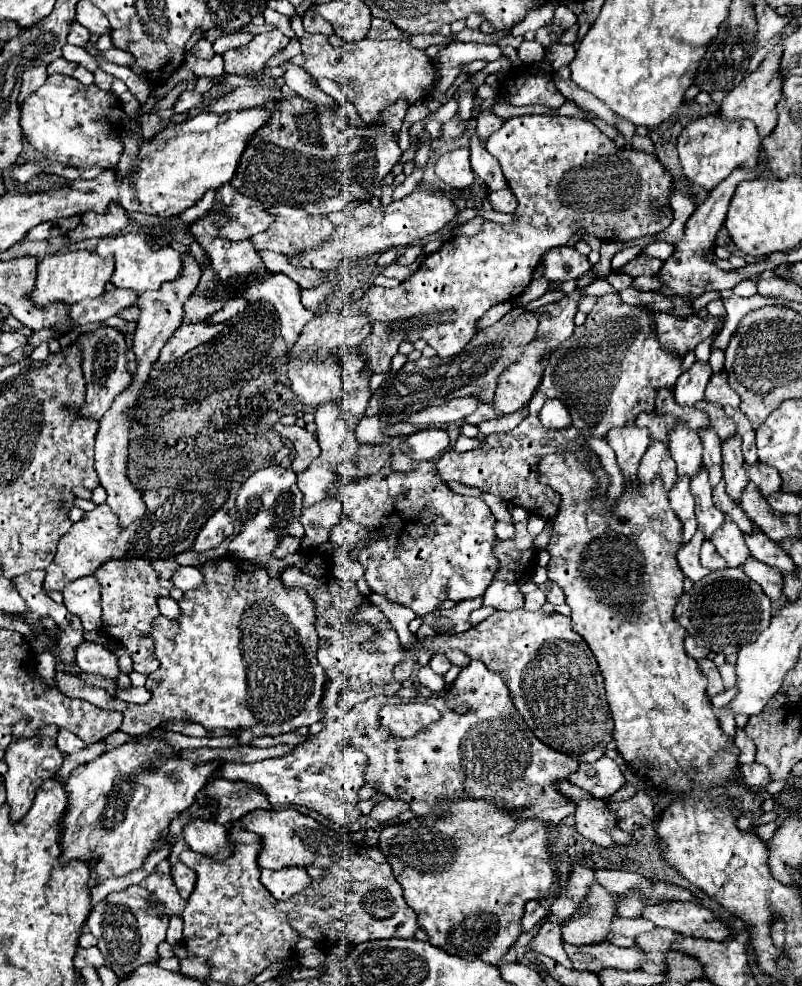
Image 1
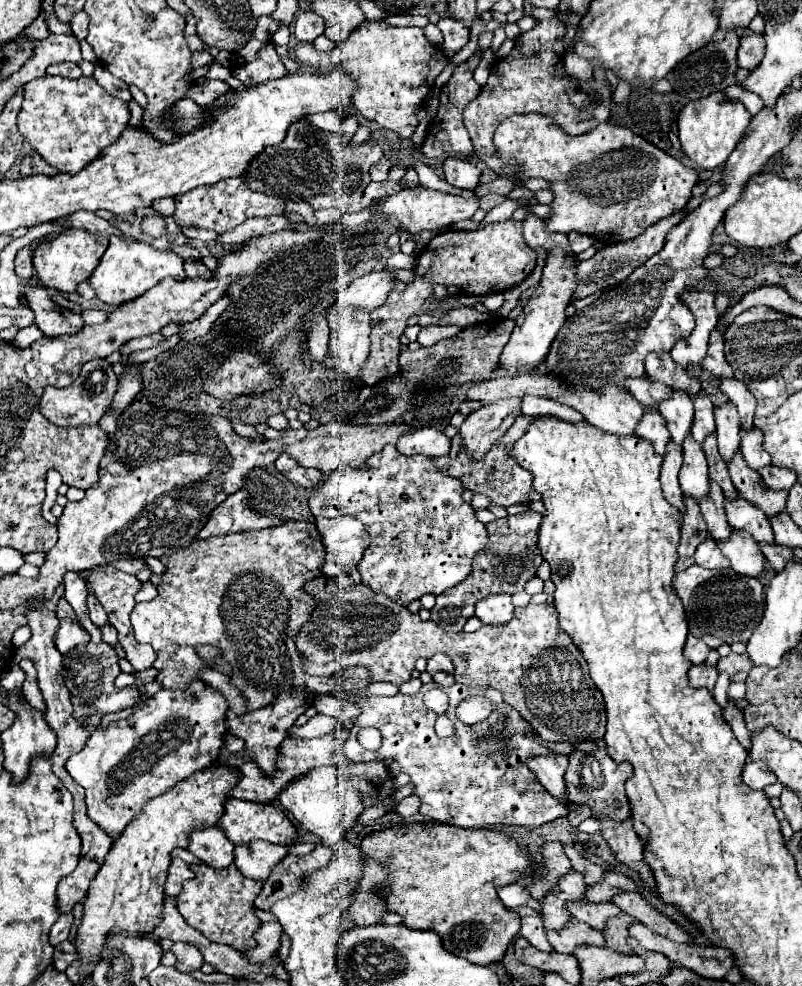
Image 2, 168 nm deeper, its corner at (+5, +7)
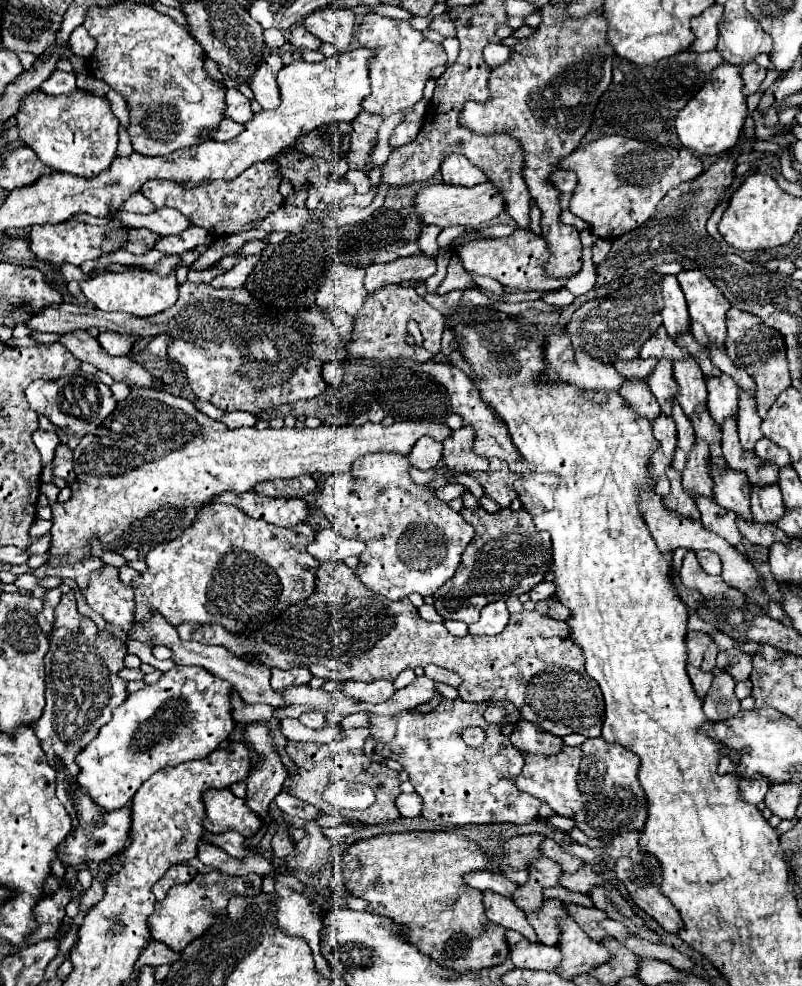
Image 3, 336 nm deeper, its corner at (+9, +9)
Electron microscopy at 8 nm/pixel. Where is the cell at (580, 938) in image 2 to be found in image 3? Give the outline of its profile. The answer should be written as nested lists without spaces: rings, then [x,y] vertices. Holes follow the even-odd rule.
[[[543,900],[541,908],[535,912],[527,912],[525,914],[529,924],[533,926],[537,940],[541,944],[549,944],[555,946],[557,938],[559,938],[559,926],[557,926],[557,918],[559,916],[567,916],[563,910],[563,904],[559,900]]]

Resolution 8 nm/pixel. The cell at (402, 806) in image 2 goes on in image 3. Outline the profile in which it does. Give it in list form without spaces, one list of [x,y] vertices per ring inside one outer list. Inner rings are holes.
[[[399,794],[395,806],[405,818],[415,818],[421,814],[421,798],[417,794]]]

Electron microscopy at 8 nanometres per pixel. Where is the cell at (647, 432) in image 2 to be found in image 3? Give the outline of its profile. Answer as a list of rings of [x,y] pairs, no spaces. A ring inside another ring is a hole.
[[[625,378],[619,388],[619,394],[629,402],[629,406],[637,414],[647,416],[649,420],[653,420],[653,418],[657,418],[657,414],[661,414],[661,408],[657,404],[657,400],[653,398],[653,394],[647,386],[647,380],[643,380],[643,378]]]

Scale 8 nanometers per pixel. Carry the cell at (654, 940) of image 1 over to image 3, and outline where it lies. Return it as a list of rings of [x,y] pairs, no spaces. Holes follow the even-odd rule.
[[[563,904],[563,906],[567,908],[569,918],[577,920],[589,938],[593,938],[597,942],[601,942],[605,938],[605,930],[601,930],[601,926],[599,926],[599,920],[603,920],[605,916],[599,910],[595,910],[593,906],[583,908],[583,906],[577,906],[577,904]]]

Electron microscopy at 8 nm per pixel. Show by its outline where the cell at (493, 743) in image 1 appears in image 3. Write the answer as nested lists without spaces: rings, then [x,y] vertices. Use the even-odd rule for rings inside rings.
[[[437,694],[431,702],[421,704],[413,710],[401,712],[395,716],[397,720],[397,734],[391,742],[387,744],[377,744],[377,754],[395,758],[403,770],[409,774],[409,782],[415,786],[415,792],[423,798],[423,812],[421,816],[433,822],[447,822],[455,826],[463,824],[527,824],[533,822],[537,816],[537,810],[541,802],[529,794],[521,794],[513,782],[509,782],[505,776],[507,774],[519,774],[523,766],[523,756],[521,752],[509,742],[507,736],[501,734],[501,724],[491,724],[483,718],[487,704],[473,704],[473,702],[463,702],[459,700],[447,700],[441,694]],[[469,726],[479,726],[485,732],[485,742],[481,748],[469,748],[461,732]]]

